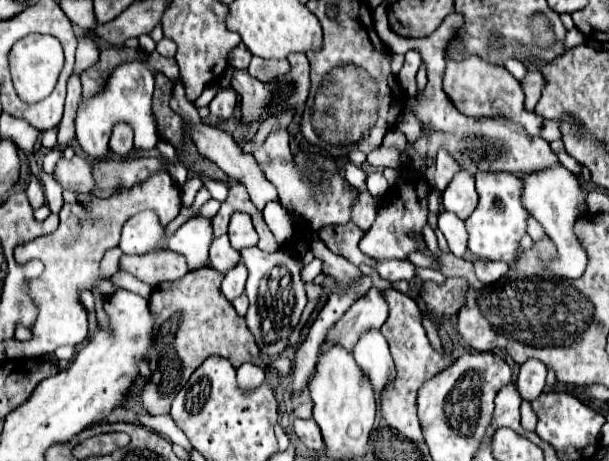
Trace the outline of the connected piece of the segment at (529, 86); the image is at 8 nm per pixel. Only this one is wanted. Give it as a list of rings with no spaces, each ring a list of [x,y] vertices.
[[[528,69],[526,77],[522,79],[522,89],[524,89],[524,95],[526,95],[524,107],[526,107],[528,111],[534,111],[534,105],[536,105],[536,101],[540,99],[542,87],[544,87],[544,77],[542,77],[538,71]]]

